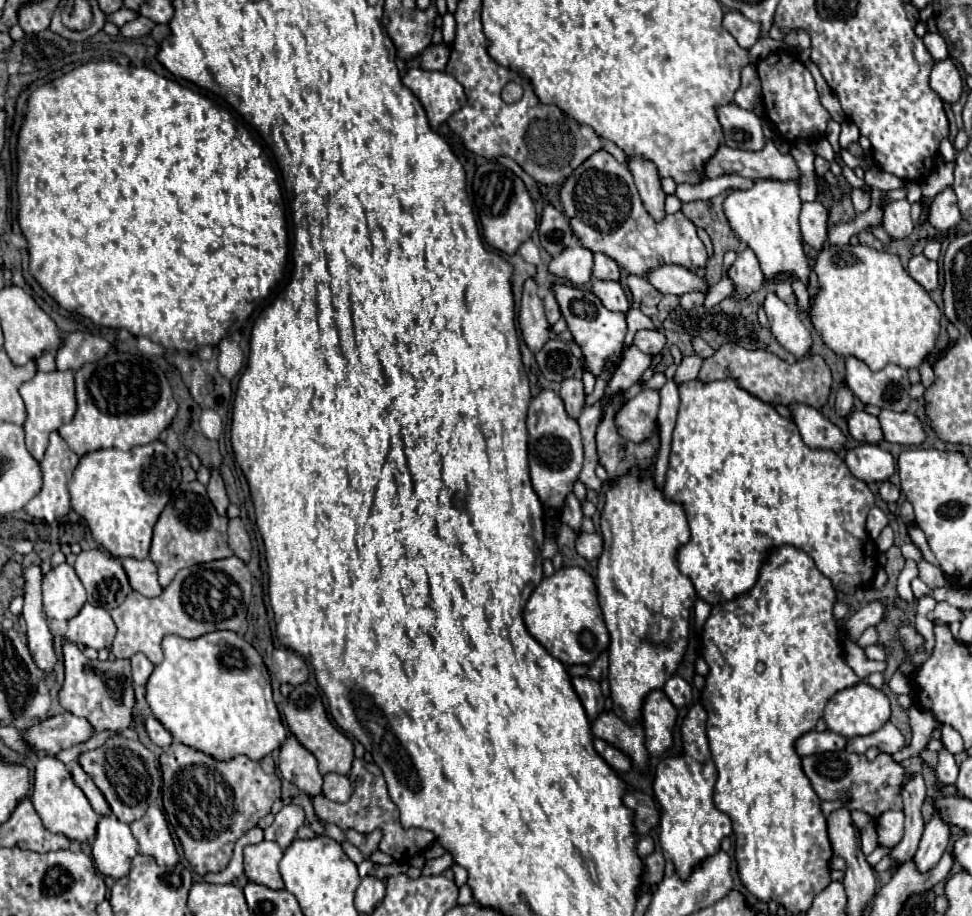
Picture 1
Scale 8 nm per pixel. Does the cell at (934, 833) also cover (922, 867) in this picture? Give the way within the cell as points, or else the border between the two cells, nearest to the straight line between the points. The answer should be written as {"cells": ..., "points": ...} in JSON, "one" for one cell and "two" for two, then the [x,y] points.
{"cells":"one","points":[[929,856]]}

